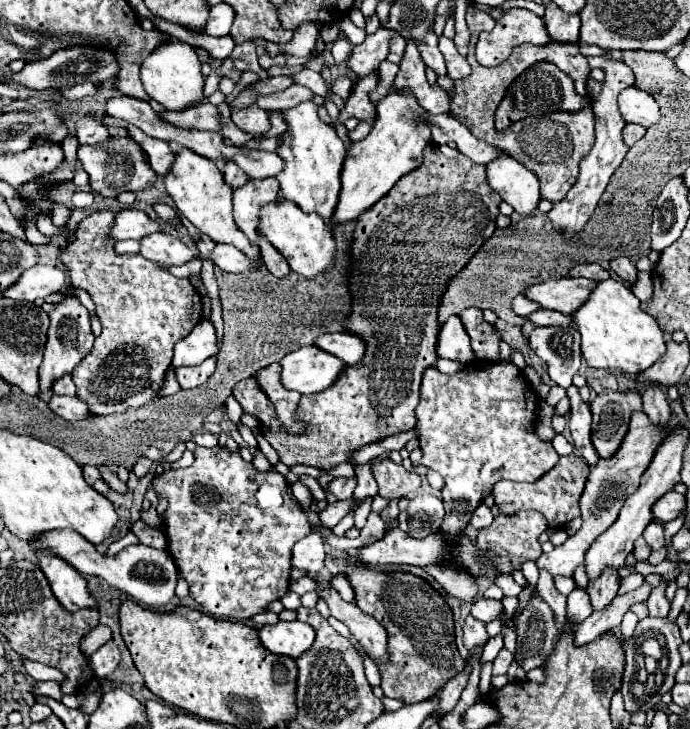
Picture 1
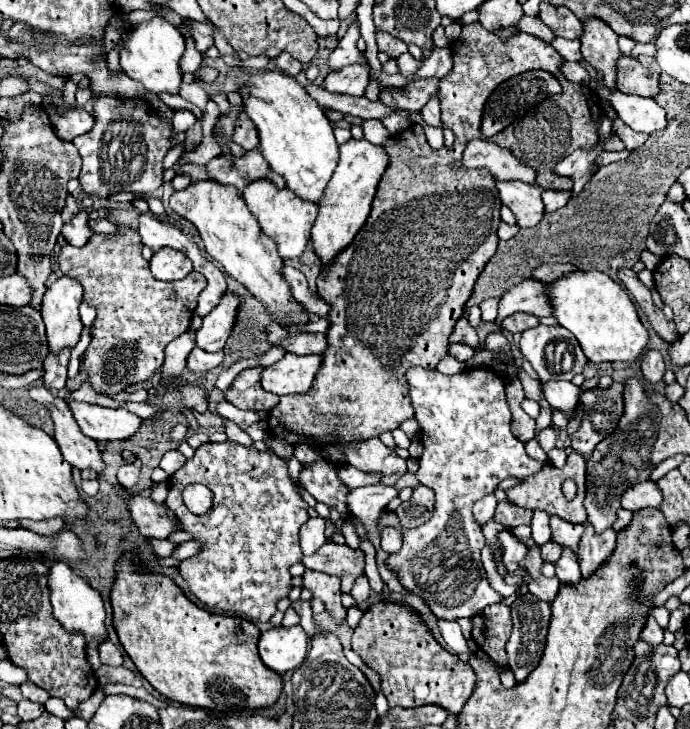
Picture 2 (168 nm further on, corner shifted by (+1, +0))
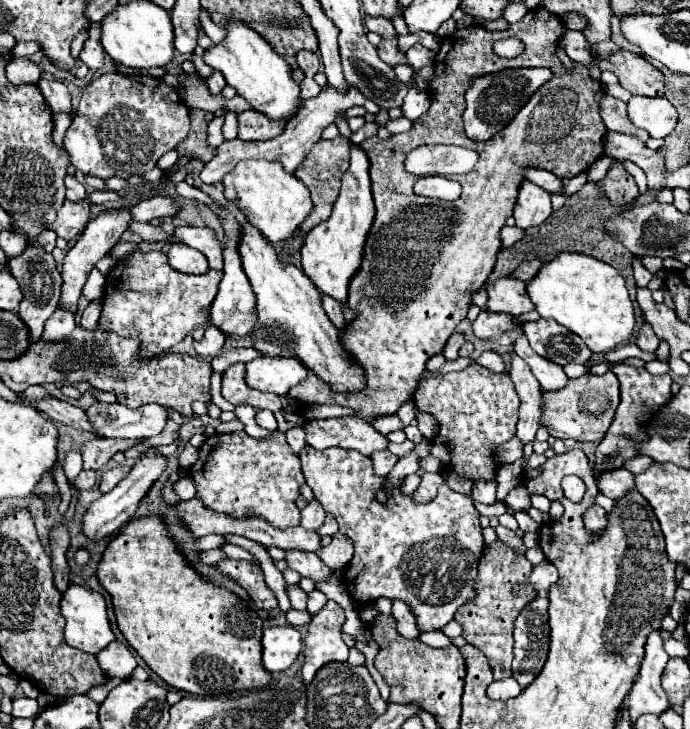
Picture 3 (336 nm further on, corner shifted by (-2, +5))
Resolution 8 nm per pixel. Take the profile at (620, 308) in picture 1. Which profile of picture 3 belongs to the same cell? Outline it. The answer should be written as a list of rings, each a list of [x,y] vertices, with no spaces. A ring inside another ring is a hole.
[[[563,252],[543,264],[527,284],[527,296],[543,318],[553,318],[573,334],[579,334],[595,354],[605,354],[617,344],[629,340],[635,330],[633,304],[629,300],[621,274],[587,254]]]

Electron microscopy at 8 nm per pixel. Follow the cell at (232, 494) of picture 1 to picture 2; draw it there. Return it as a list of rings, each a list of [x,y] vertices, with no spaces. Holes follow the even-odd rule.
[[[234,441],[206,443],[196,449],[194,457],[170,477],[170,493],[166,505],[176,513],[182,529],[194,537],[202,547],[198,555],[180,563],[180,575],[188,583],[194,597],[204,607],[216,607],[234,617],[254,621],[270,621],[276,613],[276,603],[292,591],[290,567],[302,561],[298,547],[298,531],[308,521],[308,505],[300,499],[294,483],[290,481],[288,467],[274,453],[246,449]],[[190,483],[202,483],[214,493],[214,503],[208,513],[194,515],[182,501],[182,491]]]

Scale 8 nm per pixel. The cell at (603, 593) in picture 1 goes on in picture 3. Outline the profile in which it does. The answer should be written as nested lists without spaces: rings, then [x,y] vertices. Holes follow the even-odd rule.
[[[593,504],[583,514],[583,524],[591,532],[601,532],[605,528],[605,524],[607,524],[607,512],[599,504]]]

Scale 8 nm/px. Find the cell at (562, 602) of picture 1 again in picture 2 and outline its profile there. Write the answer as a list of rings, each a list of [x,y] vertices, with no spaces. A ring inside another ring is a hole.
[[[530,547],[530,549],[528,549],[528,555],[526,555],[524,563],[526,563],[526,571],[530,573],[532,579],[544,577],[542,571],[540,571],[542,565],[544,565],[544,561],[542,561],[542,557],[540,557],[540,549],[538,549],[538,547]]]

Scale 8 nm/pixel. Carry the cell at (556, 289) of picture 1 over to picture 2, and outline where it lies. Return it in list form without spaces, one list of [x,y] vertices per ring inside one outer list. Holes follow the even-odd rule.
[[[524,279],[522,283],[514,285],[506,291],[500,299],[498,319],[506,319],[514,313],[532,313],[536,317],[550,317],[552,315],[552,301],[546,293],[546,283]]]

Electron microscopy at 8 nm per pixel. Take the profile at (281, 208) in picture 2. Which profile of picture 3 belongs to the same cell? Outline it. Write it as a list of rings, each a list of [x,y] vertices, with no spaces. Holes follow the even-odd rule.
[[[241,160],[223,176],[223,194],[227,194],[227,200],[235,202],[247,220],[273,244],[291,238],[313,208],[307,186],[293,174],[287,174],[283,166],[269,160]]]

